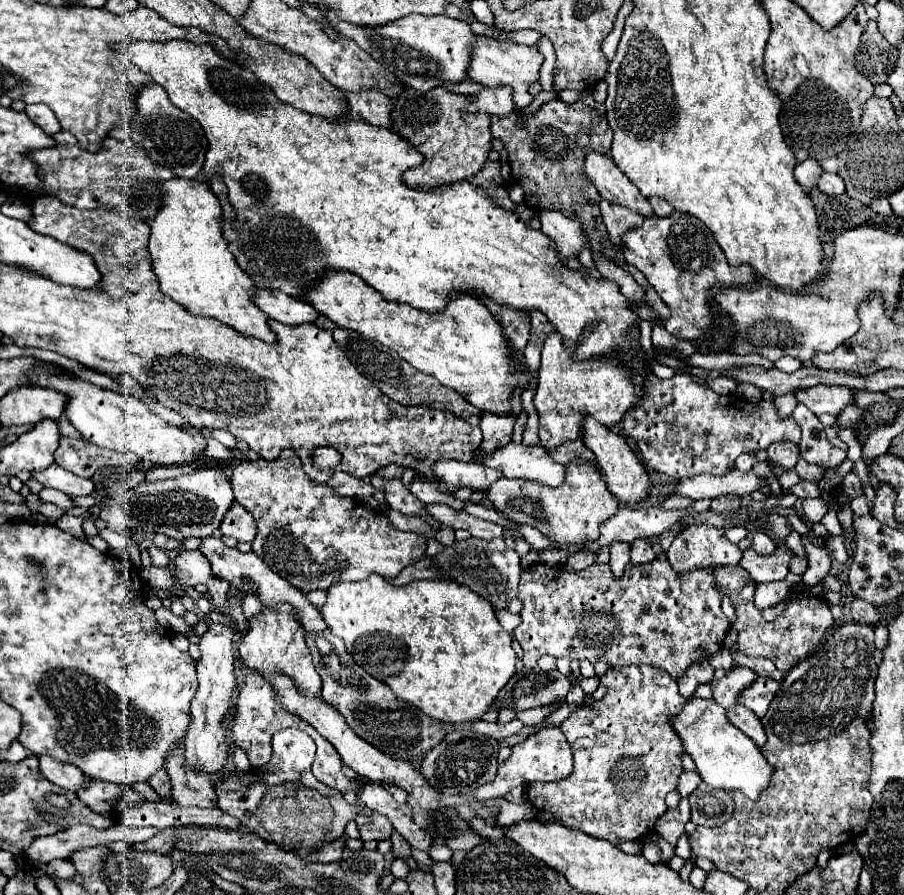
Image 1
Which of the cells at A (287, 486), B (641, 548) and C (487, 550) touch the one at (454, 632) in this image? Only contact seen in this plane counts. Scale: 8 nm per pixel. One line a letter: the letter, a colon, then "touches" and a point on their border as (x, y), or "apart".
A: touches (357, 580)
B: apart
C: touches (470, 590)

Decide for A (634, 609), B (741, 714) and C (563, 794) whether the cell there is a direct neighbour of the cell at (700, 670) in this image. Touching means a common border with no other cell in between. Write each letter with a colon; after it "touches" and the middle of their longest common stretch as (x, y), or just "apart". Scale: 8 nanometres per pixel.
A: touches (689, 666)
B: apart
C: touches (679, 692)

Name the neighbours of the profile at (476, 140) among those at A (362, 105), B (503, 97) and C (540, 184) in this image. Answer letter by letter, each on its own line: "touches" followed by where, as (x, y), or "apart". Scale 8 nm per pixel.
A: touches (391, 114)
B: touches (480, 112)
C: touches (489, 127)

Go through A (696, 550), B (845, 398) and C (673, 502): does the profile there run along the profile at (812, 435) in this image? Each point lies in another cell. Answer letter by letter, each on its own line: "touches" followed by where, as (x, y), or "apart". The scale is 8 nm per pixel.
A: apart
B: touches (808, 409)
C: apart

